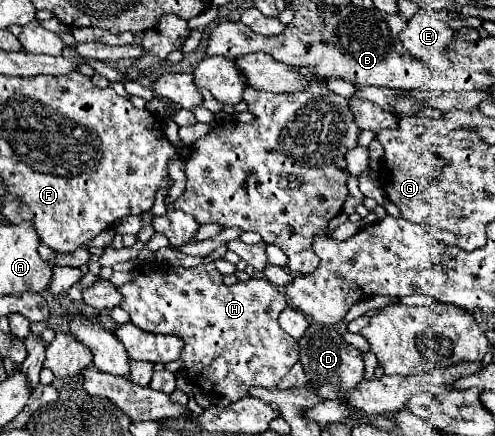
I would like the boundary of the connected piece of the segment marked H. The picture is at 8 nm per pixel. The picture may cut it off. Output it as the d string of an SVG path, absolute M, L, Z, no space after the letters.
M202 263L190 269L170 265L150 265L144 269L142 275L118 287L124 297L120 307L130 315L136 327L152 333L174 333L184 339L180 359L184 361L186 377L202 391L238 401L248 395L250 387L274 389L298 361L298 343L278 325L278 315L288 305L286 297L270 281L252 277L228 287L222 283L222 273L214 263Z

